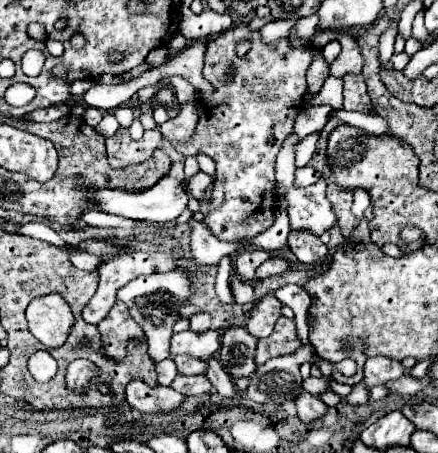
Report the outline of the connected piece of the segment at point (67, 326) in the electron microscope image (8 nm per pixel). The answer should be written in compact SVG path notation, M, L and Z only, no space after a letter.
M47 294L35 298L27 306L27 322L31 334L47 348L59 348L65 344L73 326L73 314L61 294Z

